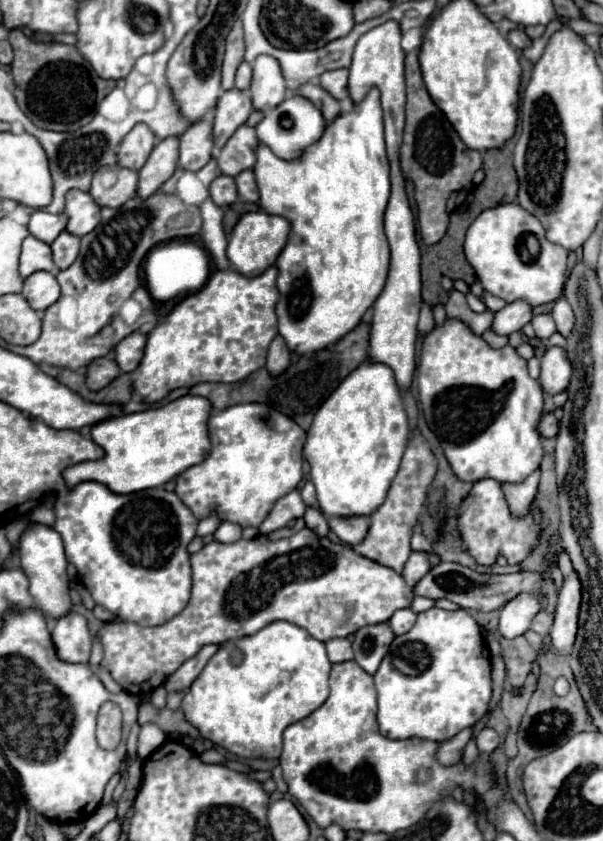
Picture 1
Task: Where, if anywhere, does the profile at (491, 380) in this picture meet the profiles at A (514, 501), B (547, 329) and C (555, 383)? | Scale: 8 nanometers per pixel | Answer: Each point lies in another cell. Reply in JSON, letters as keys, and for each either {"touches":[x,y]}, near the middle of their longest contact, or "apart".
{"A":{"touches":[520,481]},"B":"apart","C":{"touches":[541,386]}}

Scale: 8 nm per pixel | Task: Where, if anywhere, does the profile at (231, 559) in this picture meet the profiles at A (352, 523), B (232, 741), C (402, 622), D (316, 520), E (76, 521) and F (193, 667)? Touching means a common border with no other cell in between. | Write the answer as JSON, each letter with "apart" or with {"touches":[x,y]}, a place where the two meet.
{"A":{"touches":[346,544]},"B":{"touches":[274,621]},"C":{"touches":[395,611]},"D":{"touches":[315,533]},"E":{"touches":[174,615]},"F":{"touches":[188,659]}}

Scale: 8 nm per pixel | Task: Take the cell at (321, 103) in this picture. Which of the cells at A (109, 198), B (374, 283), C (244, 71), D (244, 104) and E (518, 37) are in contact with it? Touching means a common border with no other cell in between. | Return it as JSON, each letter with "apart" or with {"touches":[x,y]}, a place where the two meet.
{"A":"apart","B":{"touches":[335,116]},"C":"apart","D":"apart","E":"apart"}

